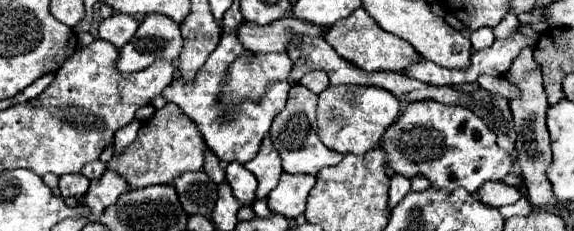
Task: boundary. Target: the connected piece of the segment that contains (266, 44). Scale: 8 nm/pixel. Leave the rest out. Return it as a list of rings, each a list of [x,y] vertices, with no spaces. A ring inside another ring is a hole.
[[[293,16],[277,20],[267,26],[257,26],[253,22],[243,22],[239,26],[239,42],[251,52],[285,52],[285,46],[293,34],[321,36],[325,28],[301,22]]]

